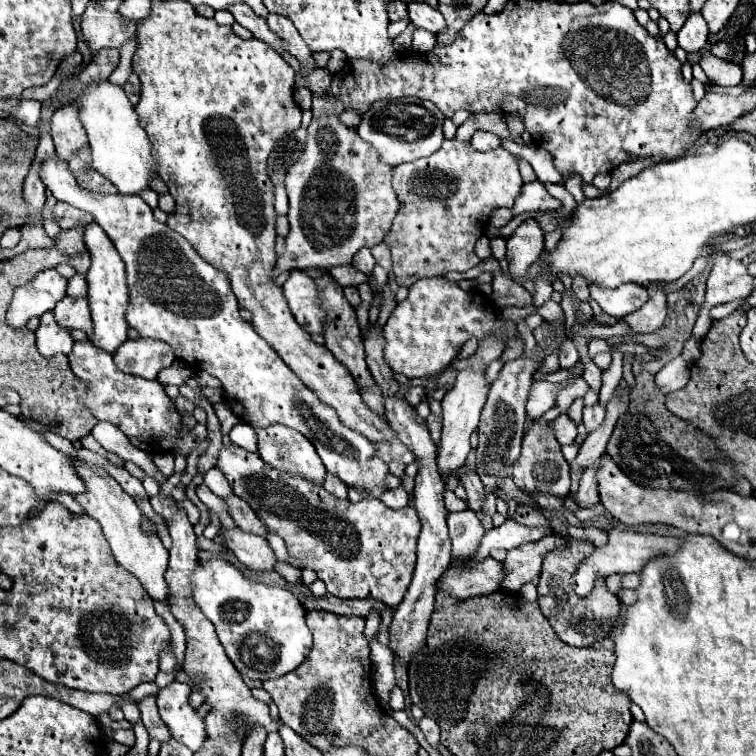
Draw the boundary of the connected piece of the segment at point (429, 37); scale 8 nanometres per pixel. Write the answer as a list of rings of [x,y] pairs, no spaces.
[[[414,31],[414,41],[412,41],[412,51],[416,53],[428,53],[436,45],[436,35],[430,31]]]

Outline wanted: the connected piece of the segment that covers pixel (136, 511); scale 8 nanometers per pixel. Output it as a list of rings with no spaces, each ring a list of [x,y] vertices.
[[[86,461],[80,463],[78,467],[80,477],[86,483],[86,493],[76,495],[76,501],[84,507],[86,515],[96,519],[104,531],[106,541],[110,543],[110,549],[114,553],[114,559],[130,571],[134,577],[140,579],[142,587],[148,591],[148,595],[154,601],[160,601],[164,605],[170,605],[170,587],[164,579],[164,573],[168,569],[168,551],[162,545],[160,537],[156,533],[146,533],[142,529],[142,511],[136,505],[136,501],[124,493],[124,489],[116,483],[114,477],[110,477],[104,469],[90,465]]]

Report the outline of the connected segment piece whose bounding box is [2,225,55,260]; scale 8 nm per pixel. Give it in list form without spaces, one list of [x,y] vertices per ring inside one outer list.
[[[26,225],[20,231],[22,234],[19,244],[12,249],[3,249],[2,256],[4,260],[11,259],[28,249],[50,248],[55,243],[54,239],[44,233],[42,227]]]

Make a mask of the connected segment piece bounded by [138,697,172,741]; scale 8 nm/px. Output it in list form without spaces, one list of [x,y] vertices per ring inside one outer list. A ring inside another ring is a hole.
[[[146,697],[140,701],[138,705],[140,713],[142,713],[142,723],[144,727],[148,729],[150,737],[152,739],[158,739],[158,741],[168,741],[172,739],[172,733],[170,729],[166,727],[166,723],[162,721],[160,713],[158,713],[158,707],[156,707],[156,697]]]

